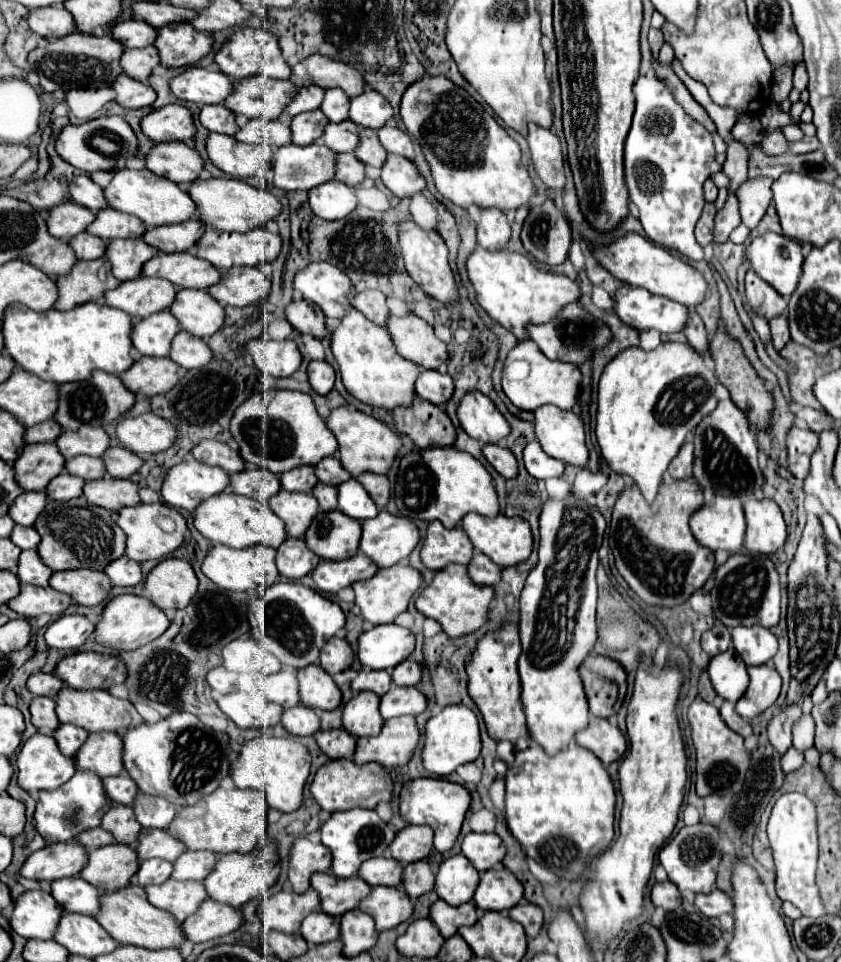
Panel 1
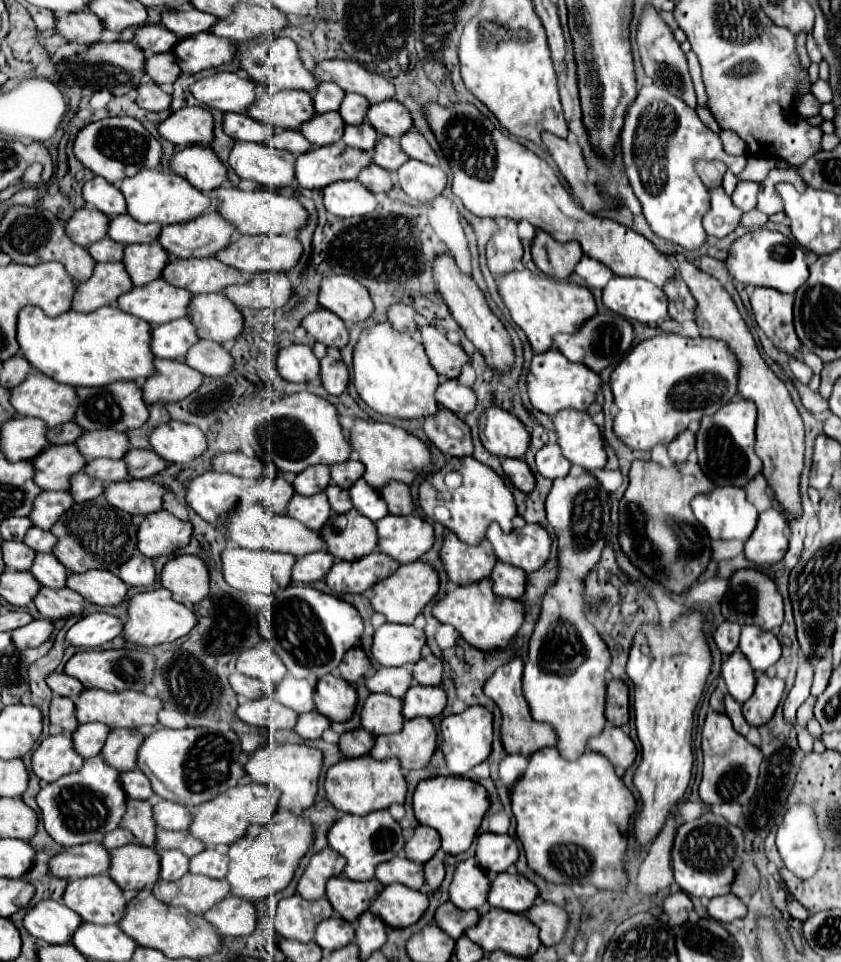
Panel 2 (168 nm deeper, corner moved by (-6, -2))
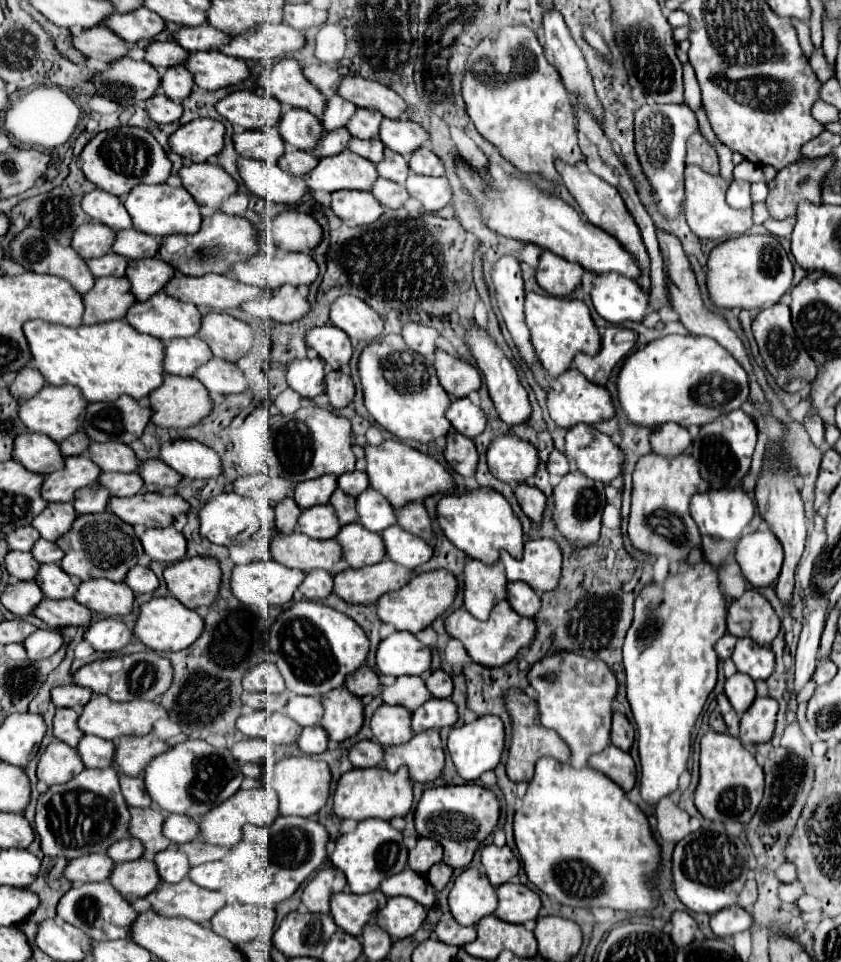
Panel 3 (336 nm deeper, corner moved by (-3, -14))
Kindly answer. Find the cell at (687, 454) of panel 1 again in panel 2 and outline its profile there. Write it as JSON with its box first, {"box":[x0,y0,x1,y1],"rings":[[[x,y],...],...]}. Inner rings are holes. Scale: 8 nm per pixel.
{"box":[669,432,695,464],"rings":[[[681,432],[669,446],[669,458],[675,462],[675,464],[681,464],[689,458],[691,450],[695,450],[695,434],[693,432]]]}

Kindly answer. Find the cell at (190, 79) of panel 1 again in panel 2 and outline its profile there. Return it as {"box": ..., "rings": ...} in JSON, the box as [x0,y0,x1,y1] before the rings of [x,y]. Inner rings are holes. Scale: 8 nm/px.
{"box":[189,72,257,112],"rings":[[[233,72],[205,76],[191,84],[189,92],[197,98],[197,102],[221,112],[245,112],[257,98],[255,82],[239,78]]]}

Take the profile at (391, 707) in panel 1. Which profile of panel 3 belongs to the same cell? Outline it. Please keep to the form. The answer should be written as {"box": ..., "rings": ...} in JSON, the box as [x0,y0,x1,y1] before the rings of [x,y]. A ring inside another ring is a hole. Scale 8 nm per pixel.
{"box":[412,698,458,734],"rings":[[[430,698],[418,710],[412,712],[412,732],[414,734],[420,734],[430,728],[454,726],[456,722],[458,722],[458,708],[450,698],[446,700]]]}

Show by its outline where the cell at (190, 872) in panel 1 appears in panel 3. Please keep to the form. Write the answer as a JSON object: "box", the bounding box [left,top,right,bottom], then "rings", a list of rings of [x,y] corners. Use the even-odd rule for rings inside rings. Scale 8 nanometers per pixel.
{"box":[188,862,226,890],"rings":[[[206,862],[206,864],[200,864],[200,866],[192,868],[188,878],[202,888],[222,890],[224,888],[224,874],[226,874],[226,864],[224,862]]]}

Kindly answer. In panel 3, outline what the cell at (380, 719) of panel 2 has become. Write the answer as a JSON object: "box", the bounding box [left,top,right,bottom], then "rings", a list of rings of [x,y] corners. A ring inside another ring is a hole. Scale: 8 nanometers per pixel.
{"box":[370,704,412,746],"rings":[[[382,704],[372,720],[370,728],[374,732],[374,738],[382,746],[396,746],[396,744],[406,744],[412,738],[412,728],[410,728],[410,718],[412,712],[402,706],[388,706]]]}

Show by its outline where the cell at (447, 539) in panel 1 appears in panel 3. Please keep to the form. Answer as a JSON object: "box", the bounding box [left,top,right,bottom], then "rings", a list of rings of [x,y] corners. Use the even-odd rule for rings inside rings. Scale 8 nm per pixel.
{"box":[464,560,506,620],"rings":[[[478,560],[466,564],[464,608],[478,620],[488,620],[494,604],[506,598],[506,570],[502,564],[486,566]]]}

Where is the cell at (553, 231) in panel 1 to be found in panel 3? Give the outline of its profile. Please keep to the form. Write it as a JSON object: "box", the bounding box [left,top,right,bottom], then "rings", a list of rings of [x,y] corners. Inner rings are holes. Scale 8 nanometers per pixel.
{"box":[536,250,584,296],"rings":[[[544,250],[540,256],[540,266],[536,270],[538,284],[552,296],[568,296],[576,290],[584,274],[580,264],[570,264],[560,256],[554,256],[550,250]]]}

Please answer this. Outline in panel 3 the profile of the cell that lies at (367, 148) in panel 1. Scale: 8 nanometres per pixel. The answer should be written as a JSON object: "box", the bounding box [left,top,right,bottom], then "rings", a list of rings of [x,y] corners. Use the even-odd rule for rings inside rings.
{"box":[376,148,410,184],"rings":[[[388,148],[384,150],[384,160],[376,168],[378,168],[378,174],[382,178],[388,178],[388,180],[398,182],[398,184],[404,184],[408,174],[410,174],[408,160],[402,154],[396,154],[396,152],[388,150]]]}

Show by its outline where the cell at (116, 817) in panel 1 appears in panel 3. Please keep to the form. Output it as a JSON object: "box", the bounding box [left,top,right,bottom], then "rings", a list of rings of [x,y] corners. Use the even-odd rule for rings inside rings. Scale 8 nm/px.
{"box":[130,808,170,860],"rings":[[[130,808],[132,820],[130,820],[130,836],[144,842],[146,860],[152,860],[160,850],[166,850],[170,846],[170,840],[162,836],[162,824],[164,814],[154,808]]]}

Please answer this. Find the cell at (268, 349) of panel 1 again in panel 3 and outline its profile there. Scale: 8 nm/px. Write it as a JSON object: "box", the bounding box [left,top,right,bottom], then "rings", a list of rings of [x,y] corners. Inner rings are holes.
{"box":[288,358,324,400],"rings":[[[320,358],[316,360],[294,360],[288,366],[288,386],[296,390],[302,398],[314,400],[316,396],[324,394],[324,362]]]}

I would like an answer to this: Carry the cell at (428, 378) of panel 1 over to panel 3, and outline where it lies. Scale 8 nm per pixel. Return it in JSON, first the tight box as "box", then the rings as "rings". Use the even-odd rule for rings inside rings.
{"box":[446,398,486,438],"rings":[[[468,398],[454,400],[446,412],[446,418],[460,434],[468,438],[476,438],[486,428],[486,414],[482,412],[480,406],[472,404]]]}

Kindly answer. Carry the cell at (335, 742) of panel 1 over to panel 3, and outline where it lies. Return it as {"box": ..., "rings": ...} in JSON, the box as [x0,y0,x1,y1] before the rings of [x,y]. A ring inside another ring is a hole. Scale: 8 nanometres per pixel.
{"box":[348,740,384,768],"rings":[[[362,740],[356,746],[352,746],[352,750],[350,750],[348,756],[350,756],[350,762],[356,768],[372,768],[372,766],[382,764],[382,760],[384,760],[384,748],[378,742]]]}

